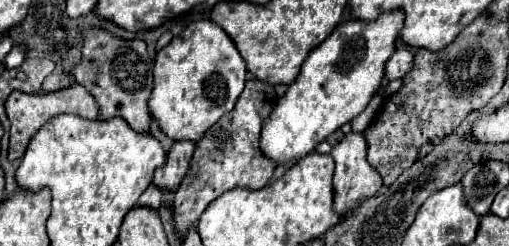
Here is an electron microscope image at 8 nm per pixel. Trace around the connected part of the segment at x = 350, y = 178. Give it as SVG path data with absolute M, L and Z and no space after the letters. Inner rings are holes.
M350 132L344 136L342 142L338 142L330 156L336 162L336 172L334 172L334 208L338 212L350 212L352 208L356 210L364 200L372 198L380 188L382 188L382 178L378 172L366 162L366 140L364 134L354 134Z

